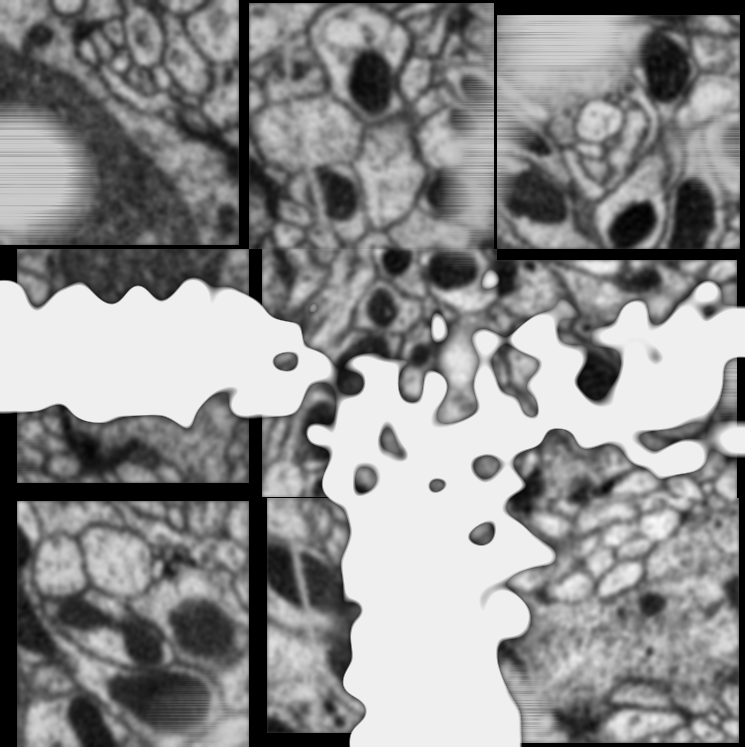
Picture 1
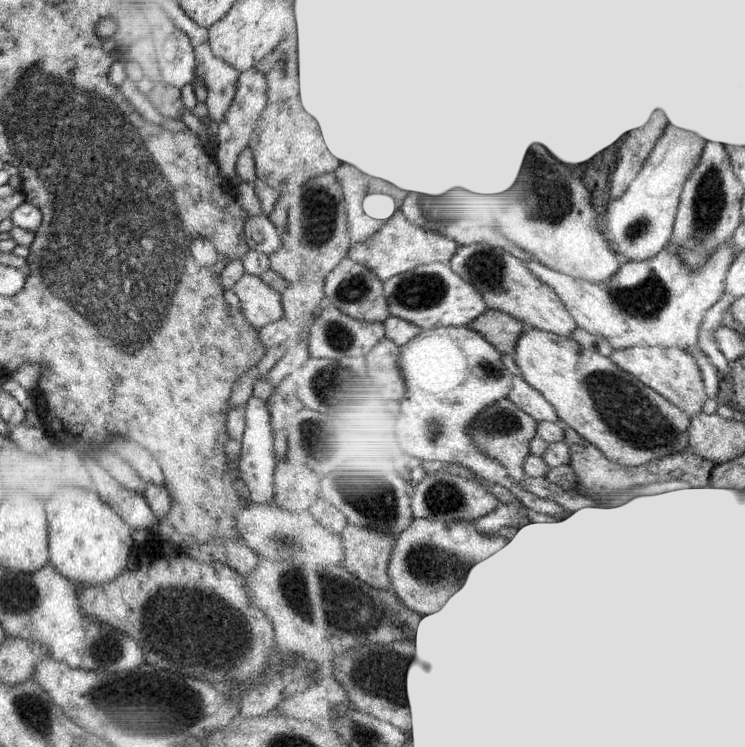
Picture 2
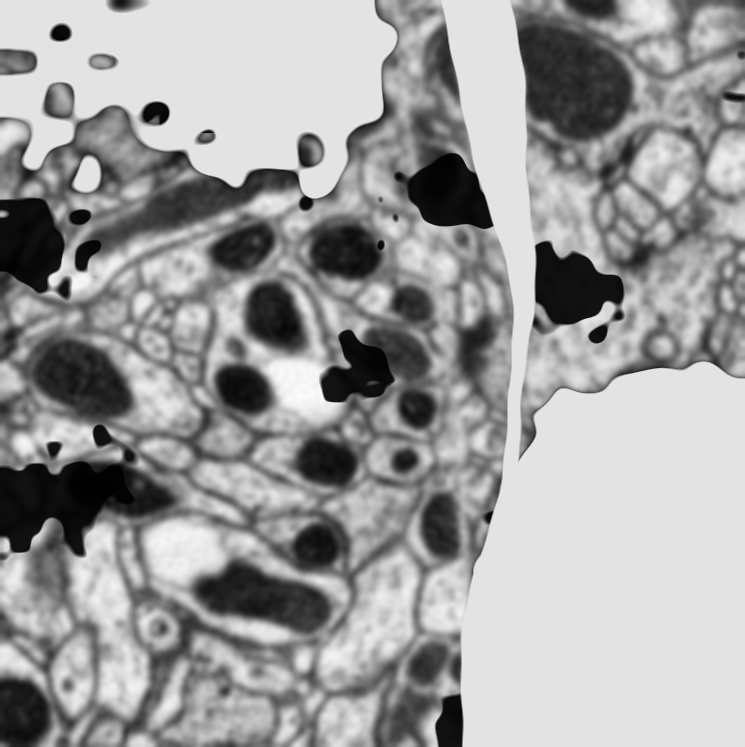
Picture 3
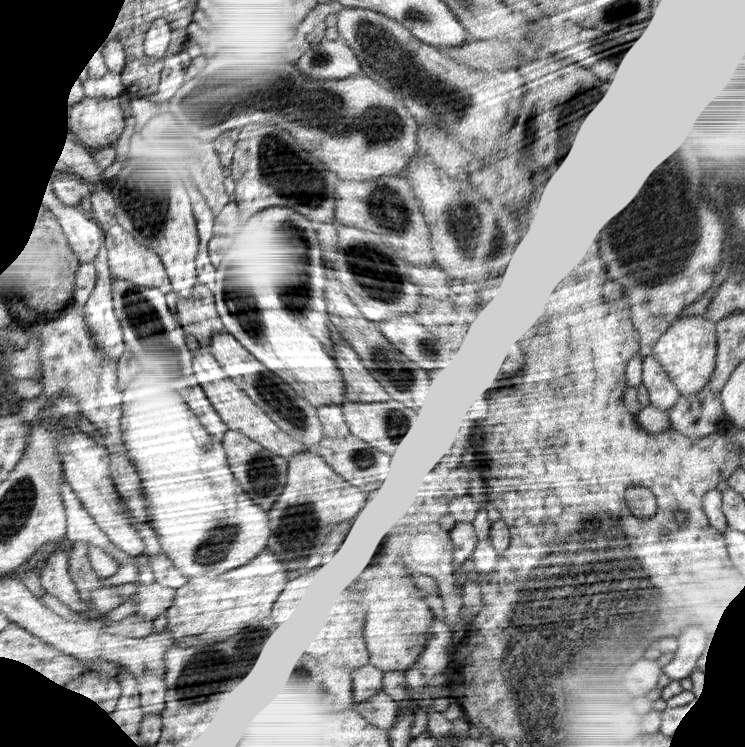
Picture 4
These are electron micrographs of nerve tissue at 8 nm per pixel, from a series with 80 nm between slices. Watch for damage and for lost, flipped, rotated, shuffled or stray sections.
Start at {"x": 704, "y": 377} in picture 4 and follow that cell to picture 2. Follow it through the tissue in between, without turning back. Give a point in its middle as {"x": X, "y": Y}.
{"x": 84, "y": 536}

